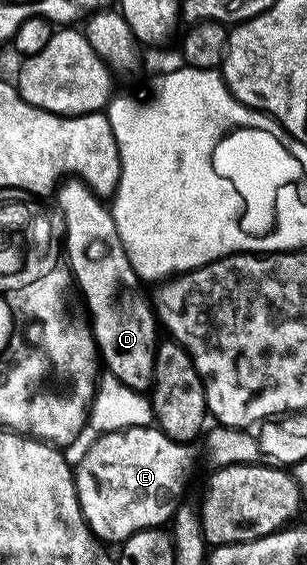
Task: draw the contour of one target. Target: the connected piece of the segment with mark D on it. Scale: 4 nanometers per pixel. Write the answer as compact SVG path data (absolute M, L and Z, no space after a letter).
M74 177L59 184L58 195L59 207L63 210L63 223L67 226L67 251L65 247L67 266L71 269L74 286L77 291L79 287L84 301L87 302L87 311L91 314L89 326L95 337L95 346L99 348L102 366L113 377L117 377L117 381L129 385L129 389L146 392L152 386L155 377L157 316L148 300L146 303L141 296L127 291L137 283L137 276L129 265L129 257L125 257L125 249L121 245L121 237L117 233L111 208L100 196L94 195L81 179Z

